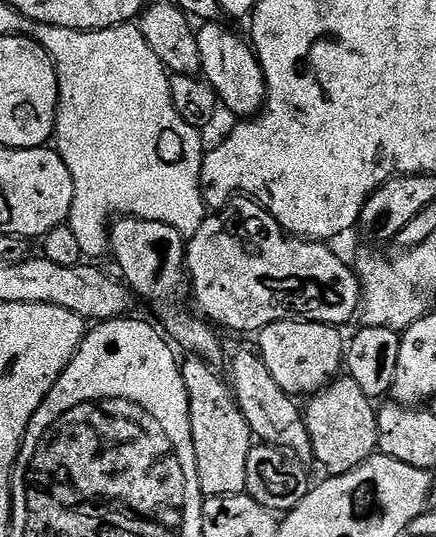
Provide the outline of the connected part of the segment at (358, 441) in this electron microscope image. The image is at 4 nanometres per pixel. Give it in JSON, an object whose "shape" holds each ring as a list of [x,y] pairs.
{"shape":[[[341,375],[335,378],[325,389],[311,394],[307,401],[304,422],[308,424],[312,456],[329,476],[348,474],[377,452],[378,409],[373,398],[368,397],[352,377]]]}

